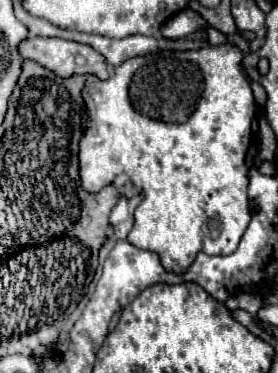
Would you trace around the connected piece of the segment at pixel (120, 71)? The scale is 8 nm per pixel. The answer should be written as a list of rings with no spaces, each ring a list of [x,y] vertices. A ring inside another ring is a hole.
[[[224,43],[218,47],[202,47],[196,51],[156,51],[156,53],[146,53],[140,57],[132,57],[128,61],[124,61],[122,65],[118,65],[114,69],[114,75],[106,81],[92,81],[82,89],[82,97],[86,103],[86,113],[88,113],[88,125],[84,131],[84,137],[80,139],[80,147],[78,147],[78,161],[80,161],[80,181],[84,185],[86,193],[98,193],[102,187],[110,185],[120,173],[126,173],[132,181],[132,185],[136,189],[140,189],[142,193],[142,203],[138,205],[134,217],[134,229],[128,233],[128,241],[132,245],[136,245],[138,249],[148,249],[158,253],[162,265],[166,271],[174,271],[174,273],[184,273],[192,261],[196,259],[196,255],[208,253],[208,255],[228,255],[236,251],[236,245],[240,243],[240,237],[244,235],[244,229],[248,227],[250,221],[250,211],[248,211],[248,173],[254,167],[254,160],[258,155],[258,123],[256,123],[256,105],[254,105],[254,95],[252,95],[252,87],[250,83],[244,79],[242,75],[242,51],[232,45],[232,43]],[[216,223],[216,231],[218,237],[212,237],[212,233],[208,233],[208,225]]]

